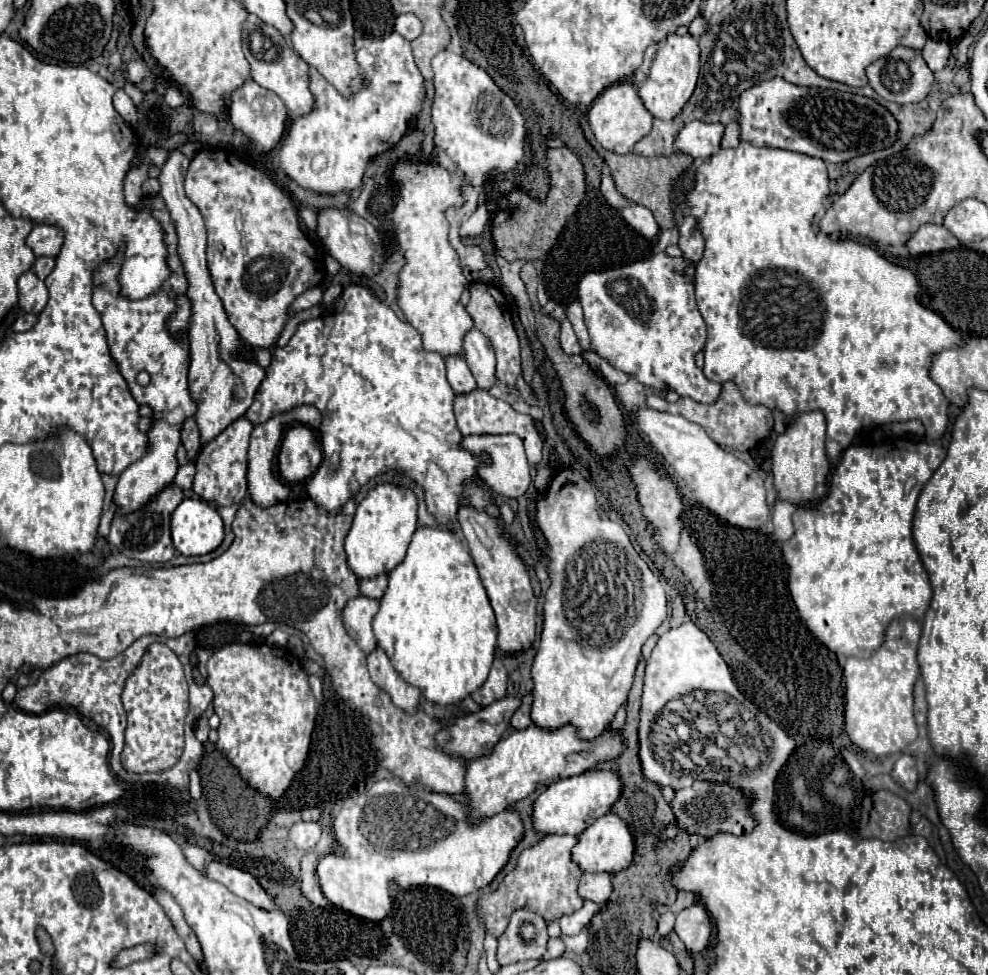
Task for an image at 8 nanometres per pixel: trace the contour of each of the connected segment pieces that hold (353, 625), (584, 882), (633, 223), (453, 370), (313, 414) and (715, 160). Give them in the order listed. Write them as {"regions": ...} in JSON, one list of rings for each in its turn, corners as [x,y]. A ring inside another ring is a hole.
{"regions":[[[[358,595],[350,599],[342,609],[342,623],[348,635],[360,645],[364,653],[376,647],[376,637],[372,633],[372,617],[378,611],[378,601]]],[[[584,873],[580,879],[578,893],[584,899],[590,899],[596,903],[606,903],[614,889],[612,877],[614,875],[610,875],[610,873]]],[[[632,203],[632,205],[628,205],[628,207],[622,209],[622,215],[624,215],[624,219],[630,223],[630,227],[632,227],[634,231],[642,233],[644,237],[652,239],[652,237],[658,233],[658,223],[654,221],[654,215],[652,215],[650,209]]],[[[450,355],[446,357],[446,371],[448,371],[448,383],[456,393],[468,393],[476,389],[476,381],[460,355]]],[[[298,405],[298,407],[292,407],[290,411],[272,415],[264,423],[254,425],[254,431],[252,431],[252,437],[250,437],[250,449],[248,449],[248,491],[250,491],[250,497],[254,499],[254,503],[258,503],[258,505],[274,505],[274,503],[284,501],[288,497],[288,493],[290,493],[290,487],[286,483],[278,481],[274,477],[274,473],[272,473],[272,459],[274,459],[278,441],[280,441],[280,437],[284,433],[284,427],[292,425],[292,423],[306,423],[308,427],[318,429],[320,419],[322,419],[322,415],[314,405]]],[[[740,141],[738,149],[720,149],[716,155],[706,159],[696,169],[696,181],[692,189],[688,189],[684,203],[674,205],[676,219],[680,217],[694,217],[696,225],[706,241],[704,257],[696,265],[696,303],[698,309],[706,321],[708,339],[704,345],[706,365],[704,375],[710,381],[734,381],[746,401],[766,405],[768,409],[780,409],[786,417],[786,423],[802,411],[820,409],[826,415],[826,451],[832,463],[838,461],[842,455],[842,449],[846,449],[852,443],[852,437],[866,425],[866,423],[894,423],[894,421],[910,421],[918,419],[926,427],[926,435],[930,441],[936,441],[942,437],[948,425],[948,399],[940,391],[940,387],[928,377],[928,369],[932,363],[932,357],[948,347],[956,347],[962,339],[942,317],[938,317],[934,311],[926,309],[918,303],[917,295],[921,291],[916,275],[904,267],[898,267],[884,259],[878,251],[874,251],[868,245],[844,239],[844,241],[832,241],[826,233],[820,233],[818,221],[822,219],[824,211],[832,205],[832,195],[828,189],[828,173],[826,163],[822,159],[786,151],[786,149],[770,149],[770,147],[756,147],[746,141]]]]}

